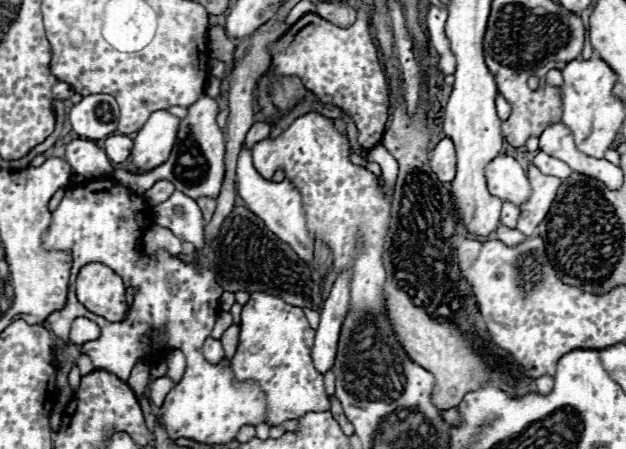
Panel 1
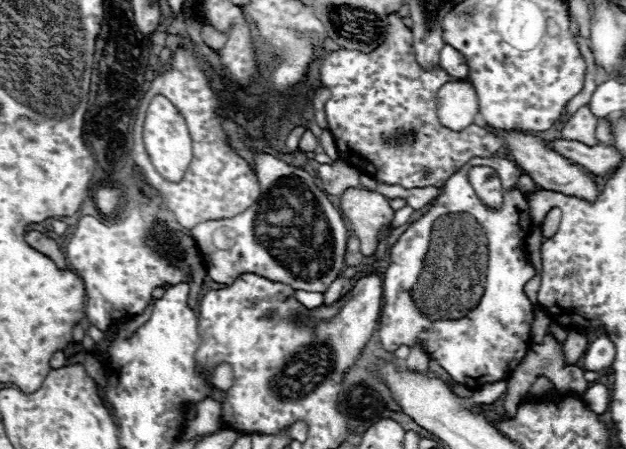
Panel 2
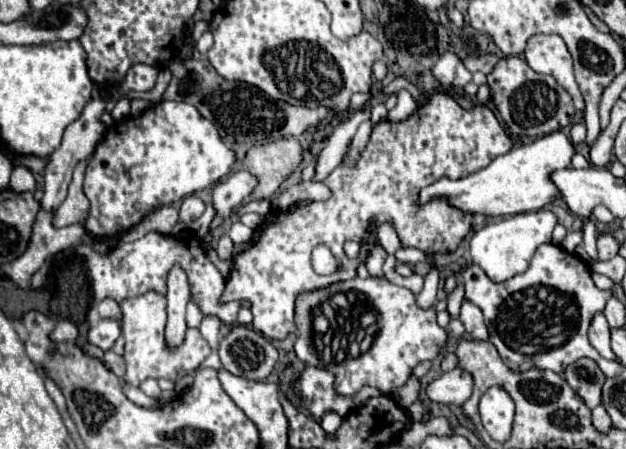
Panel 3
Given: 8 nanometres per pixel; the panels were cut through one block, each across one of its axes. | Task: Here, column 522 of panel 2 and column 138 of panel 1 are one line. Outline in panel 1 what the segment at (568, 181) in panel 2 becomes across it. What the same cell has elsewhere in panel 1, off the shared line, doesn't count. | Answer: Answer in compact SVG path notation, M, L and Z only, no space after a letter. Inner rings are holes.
M166 110L152 112L144 128L138 132L132 148L132 164L138 172L154 170L168 160L178 124L180 118L168 114Z

